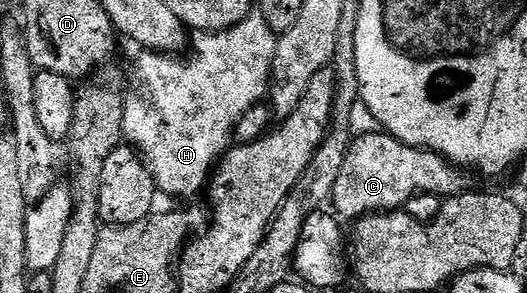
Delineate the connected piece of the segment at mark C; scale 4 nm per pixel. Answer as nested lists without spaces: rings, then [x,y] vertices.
[[[382,130],[374,131],[352,139],[345,166],[341,166],[341,174],[335,183],[333,204],[339,207],[338,215],[344,221],[355,222],[372,212],[394,212],[421,194],[440,198],[458,196],[468,187],[463,177],[466,175],[438,152],[414,148]]]

